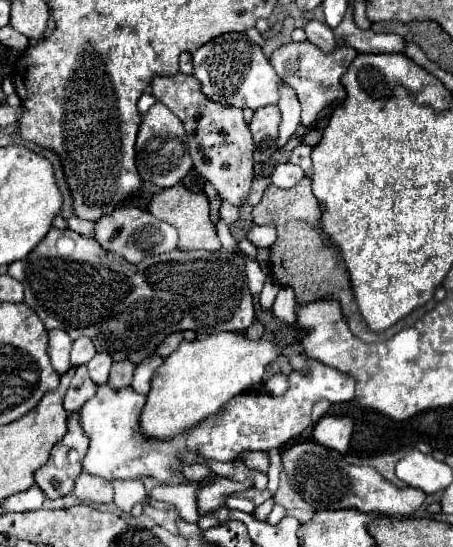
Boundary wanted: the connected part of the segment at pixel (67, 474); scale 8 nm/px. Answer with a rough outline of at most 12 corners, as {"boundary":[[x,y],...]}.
{"boundary":[[69,417],[63,441],[35,473],[51,499],[71,493],[89,439]]}

